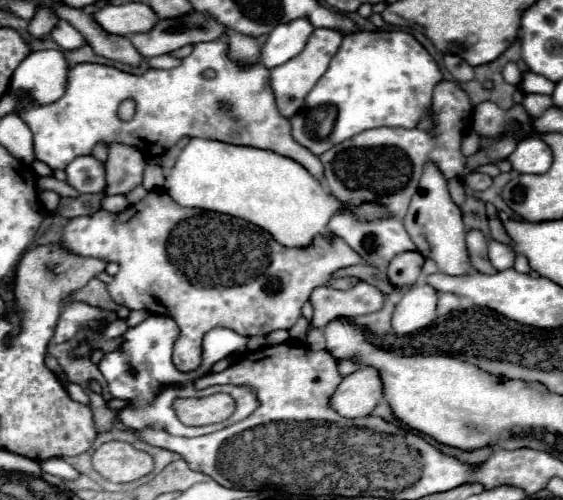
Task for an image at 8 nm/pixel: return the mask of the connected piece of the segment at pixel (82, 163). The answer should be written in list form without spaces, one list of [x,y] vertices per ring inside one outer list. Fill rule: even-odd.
[[[94,155],[76,157],[68,167],[68,183],[78,189],[78,193],[100,193],[106,185],[104,163]]]

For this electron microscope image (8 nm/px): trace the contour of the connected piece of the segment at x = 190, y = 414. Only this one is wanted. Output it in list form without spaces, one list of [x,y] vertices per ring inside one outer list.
[[[216,393],[204,399],[178,399],[174,407],[184,425],[208,425],[226,421],[234,413],[234,399],[226,393]]]

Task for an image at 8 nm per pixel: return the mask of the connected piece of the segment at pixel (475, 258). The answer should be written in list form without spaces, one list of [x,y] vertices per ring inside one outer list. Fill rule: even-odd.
[[[470,229],[466,233],[466,249],[468,249],[470,263],[476,271],[480,271],[480,273],[494,273],[496,271],[488,259],[488,243],[486,243],[486,237],[482,235],[480,229]]]

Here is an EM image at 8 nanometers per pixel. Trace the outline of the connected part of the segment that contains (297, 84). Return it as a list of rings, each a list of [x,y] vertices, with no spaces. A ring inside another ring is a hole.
[[[314,29],[308,43],[306,43],[306,47],[302,49],[302,53],[298,53],[288,63],[284,63],[280,67],[274,67],[270,71],[270,83],[272,83],[272,91],[274,91],[274,97],[276,97],[276,105],[278,105],[278,111],[284,117],[292,117],[292,115],[296,115],[296,111],[302,109],[306,95],[316,85],[316,81],[324,75],[324,71],[328,69],[332,57],[336,55],[336,51],[342,43],[342,37],[344,35],[340,31]]]

